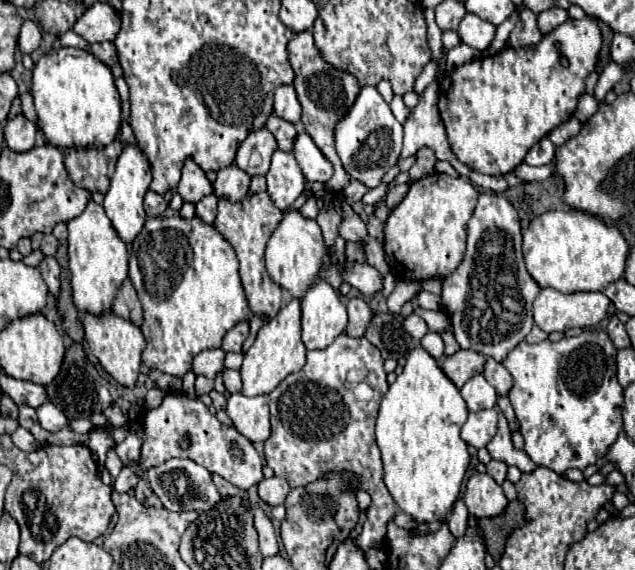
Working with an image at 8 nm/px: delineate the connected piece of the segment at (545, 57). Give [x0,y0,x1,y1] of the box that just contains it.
[439,16,601,176]

